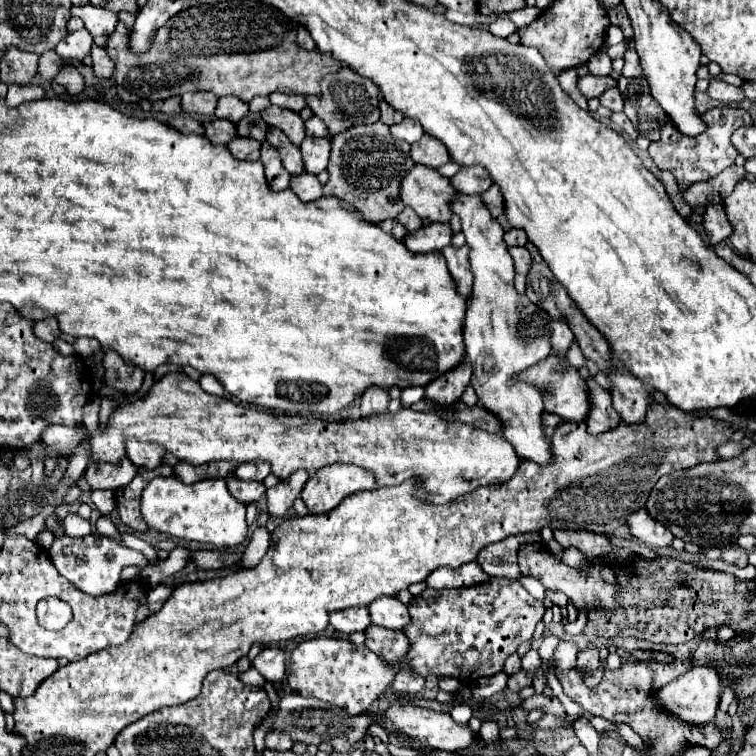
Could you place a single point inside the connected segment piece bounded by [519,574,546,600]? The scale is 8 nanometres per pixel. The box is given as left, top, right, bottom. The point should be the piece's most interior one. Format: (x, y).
(535, 588)

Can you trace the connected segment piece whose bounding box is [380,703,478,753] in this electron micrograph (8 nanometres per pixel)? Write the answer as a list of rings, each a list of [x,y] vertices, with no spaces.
[[[410,703],[390,707],[386,711],[384,719],[380,721],[380,725],[388,731],[396,731],[396,733],[408,737],[410,741],[416,741],[420,745],[430,745],[430,747],[446,751],[446,753],[456,753],[460,749],[466,749],[478,739],[478,735],[470,729],[468,723],[464,723],[464,725],[456,723],[450,713],[434,713],[430,709],[422,709],[422,707],[416,707]]]

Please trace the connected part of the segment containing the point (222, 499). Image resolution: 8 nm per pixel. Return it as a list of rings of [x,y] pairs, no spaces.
[[[176,475],[154,477],[144,487],[140,503],[142,517],[160,533],[188,541],[206,541],[218,547],[240,545],[246,539],[246,505],[230,495],[224,479],[206,479],[186,485]]]

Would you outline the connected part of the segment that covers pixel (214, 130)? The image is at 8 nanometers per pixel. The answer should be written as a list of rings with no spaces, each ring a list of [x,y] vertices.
[[[214,119],[210,123],[204,123],[204,129],[212,145],[228,145],[238,135],[236,125],[226,119]]]

